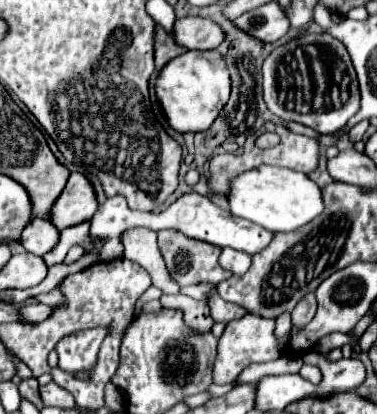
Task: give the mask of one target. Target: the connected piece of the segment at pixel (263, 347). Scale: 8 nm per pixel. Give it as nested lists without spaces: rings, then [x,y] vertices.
[[[246,313],[246,317],[228,323],[224,329],[224,333],[218,341],[218,355],[216,355],[216,361],[212,367],[212,381],[216,385],[232,383],[244,367],[248,367],[252,363],[274,361],[278,355],[280,353],[278,353],[278,343],[274,337],[274,321]]]

